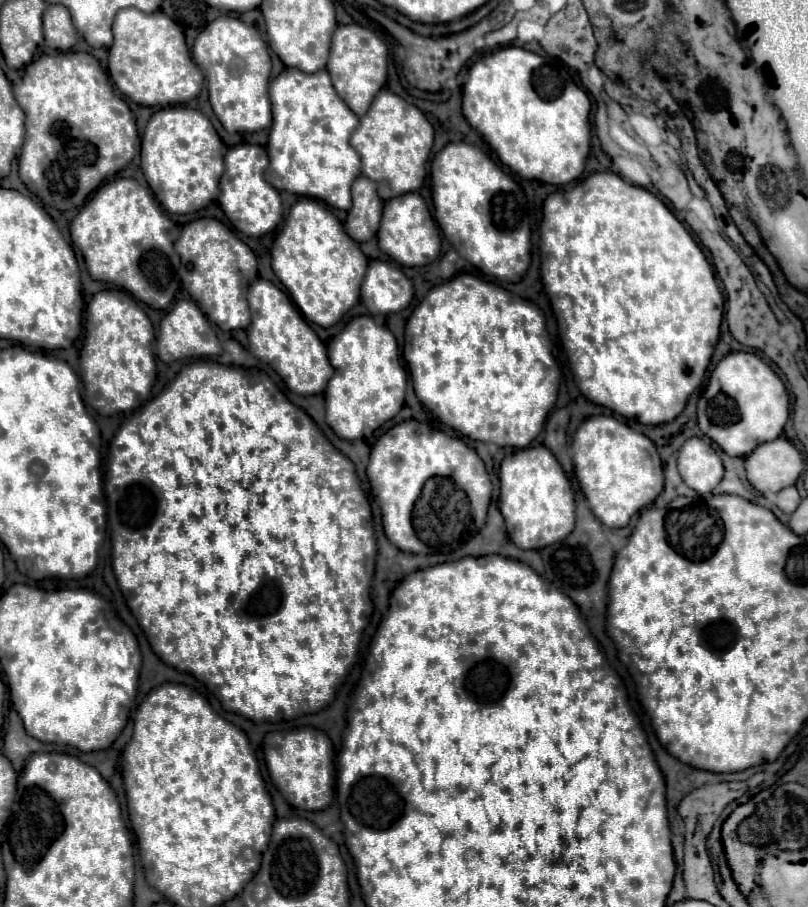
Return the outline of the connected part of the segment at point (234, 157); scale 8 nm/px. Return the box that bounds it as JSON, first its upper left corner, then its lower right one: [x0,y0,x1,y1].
[219,144,283,236]

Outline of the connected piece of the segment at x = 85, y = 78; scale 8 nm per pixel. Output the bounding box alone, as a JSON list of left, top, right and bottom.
[13,52,139,210]

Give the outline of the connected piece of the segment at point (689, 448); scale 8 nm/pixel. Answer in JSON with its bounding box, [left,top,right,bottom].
[677,438,723,494]

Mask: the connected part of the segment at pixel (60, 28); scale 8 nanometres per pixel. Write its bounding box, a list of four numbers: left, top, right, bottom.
[43,4,79,50]

